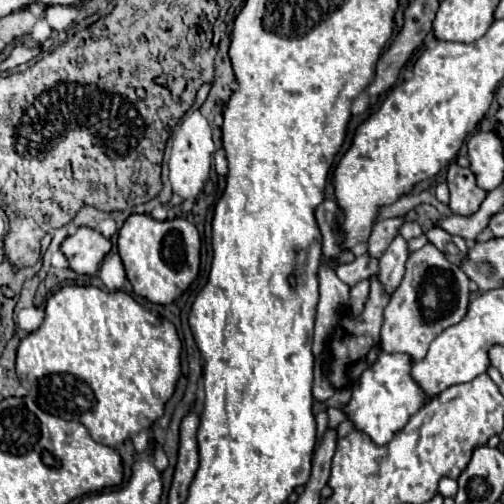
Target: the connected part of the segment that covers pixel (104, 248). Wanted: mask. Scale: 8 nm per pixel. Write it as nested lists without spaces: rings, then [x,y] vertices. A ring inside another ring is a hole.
[[[77,228],[73,236],[61,242],[61,252],[69,260],[69,268],[77,274],[93,276],[105,254],[111,250],[111,242],[93,228]]]

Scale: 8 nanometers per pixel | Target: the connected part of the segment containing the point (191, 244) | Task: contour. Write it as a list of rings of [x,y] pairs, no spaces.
[[[131,214],[119,230],[117,248],[133,292],[155,304],[171,304],[187,290],[199,272],[201,238],[197,228],[183,218],[157,222],[149,214]]]

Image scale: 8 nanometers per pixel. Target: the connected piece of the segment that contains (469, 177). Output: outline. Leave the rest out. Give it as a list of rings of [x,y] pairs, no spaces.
[[[455,162],[447,170],[447,186],[451,190],[449,208],[457,216],[475,214],[487,196],[487,192],[475,184],[475,174]]]

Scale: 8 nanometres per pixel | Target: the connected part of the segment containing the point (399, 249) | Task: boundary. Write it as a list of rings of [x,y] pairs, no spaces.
[[[395,236],[395,240],[389,244],[387,252],[379,260],[379,274],[377,274],[377,278],[383,284],[383,288],[387,290],[387,294],[393,294],[397,290],[399,282],[403,280],[407,256],[409,256],[407,242],[401,236]]]

